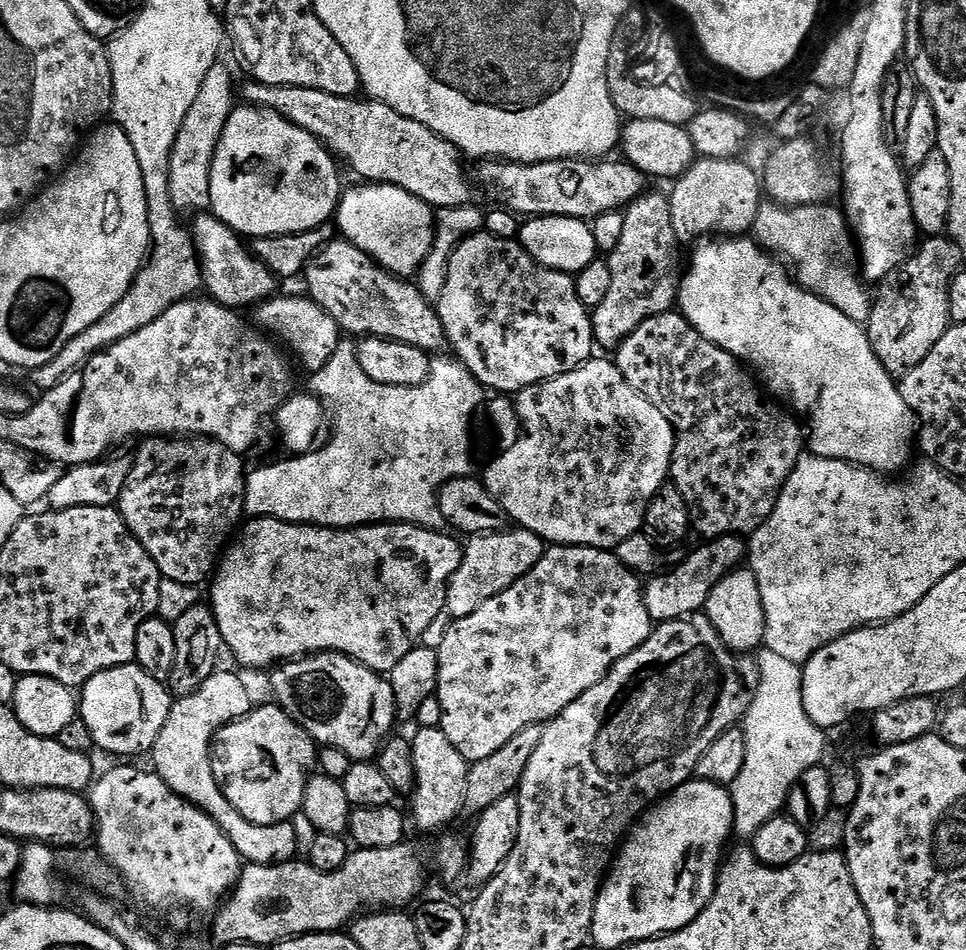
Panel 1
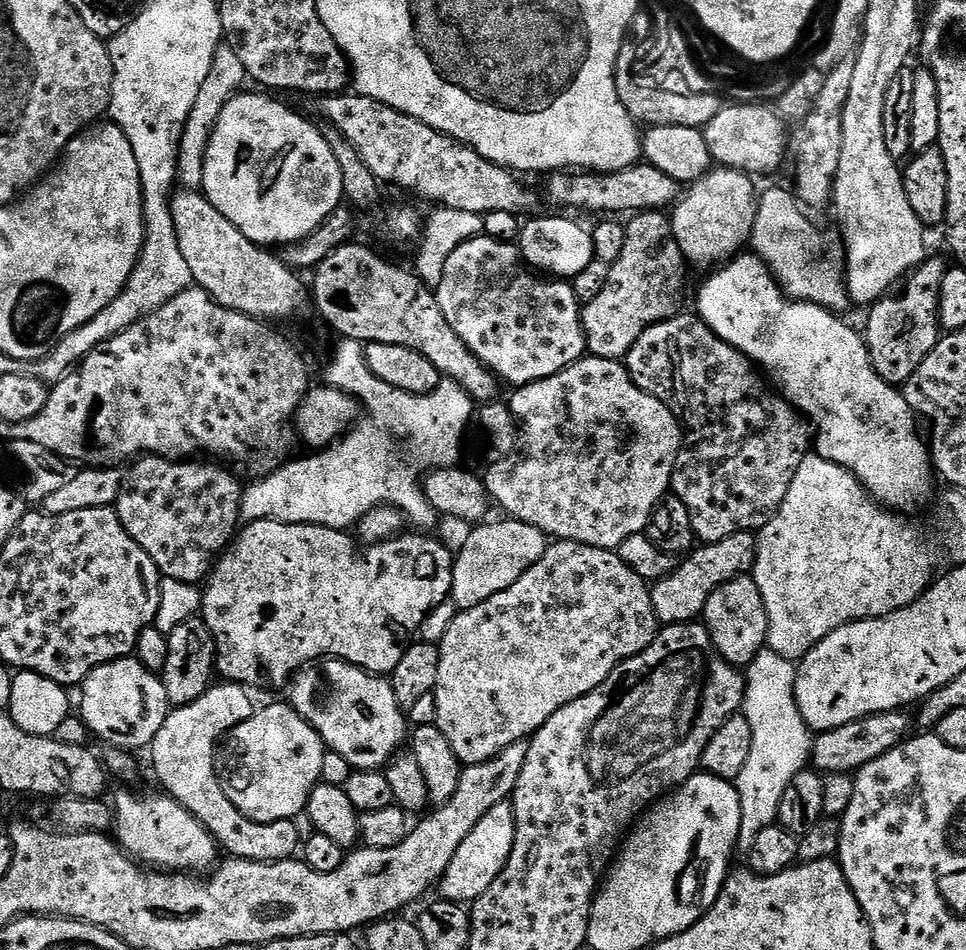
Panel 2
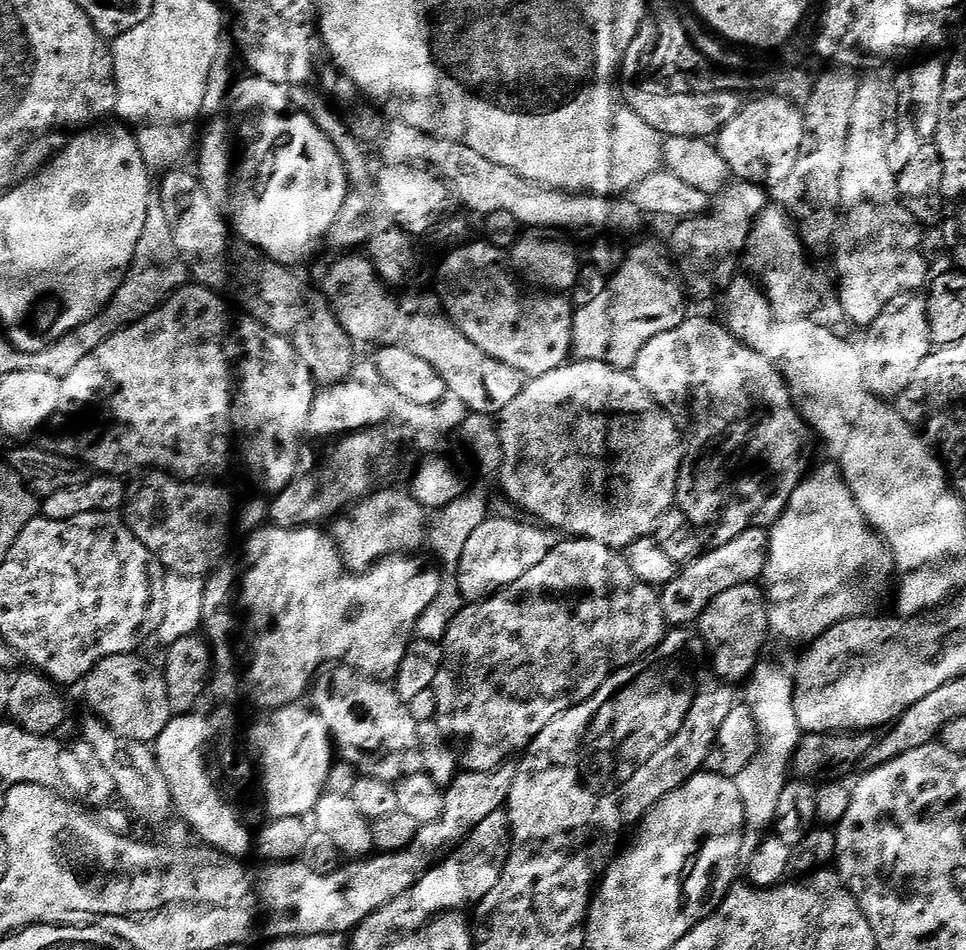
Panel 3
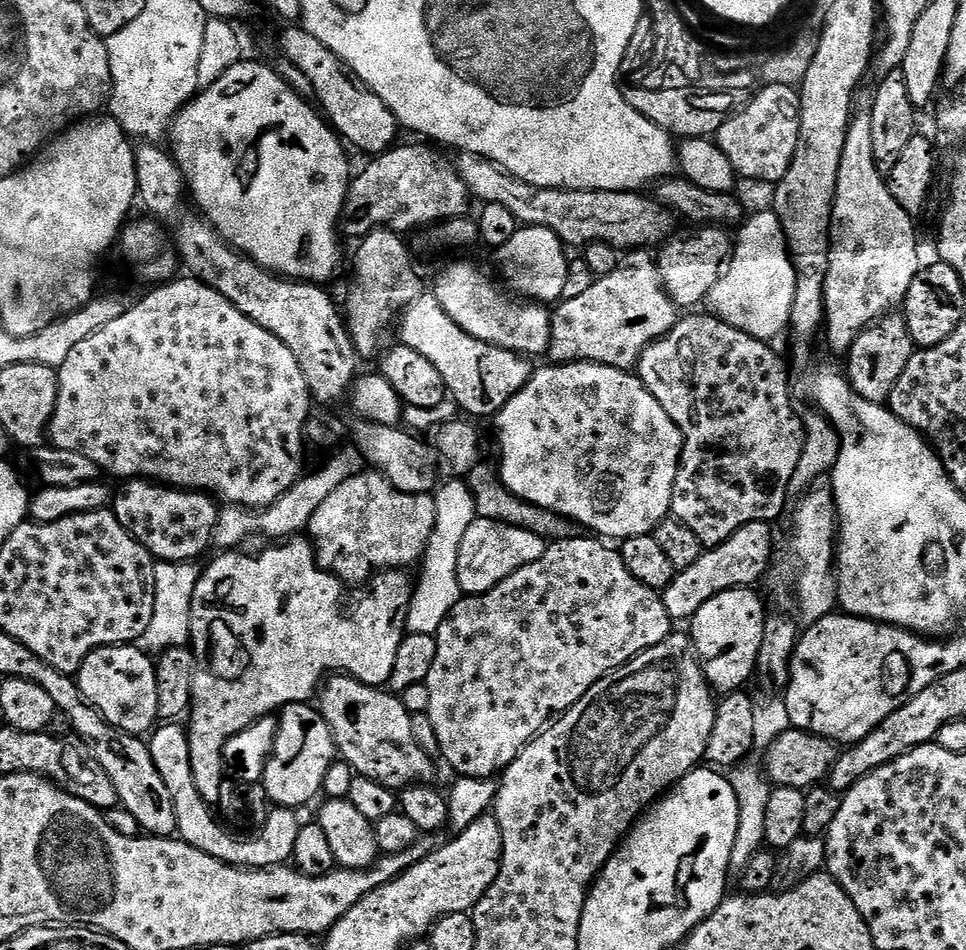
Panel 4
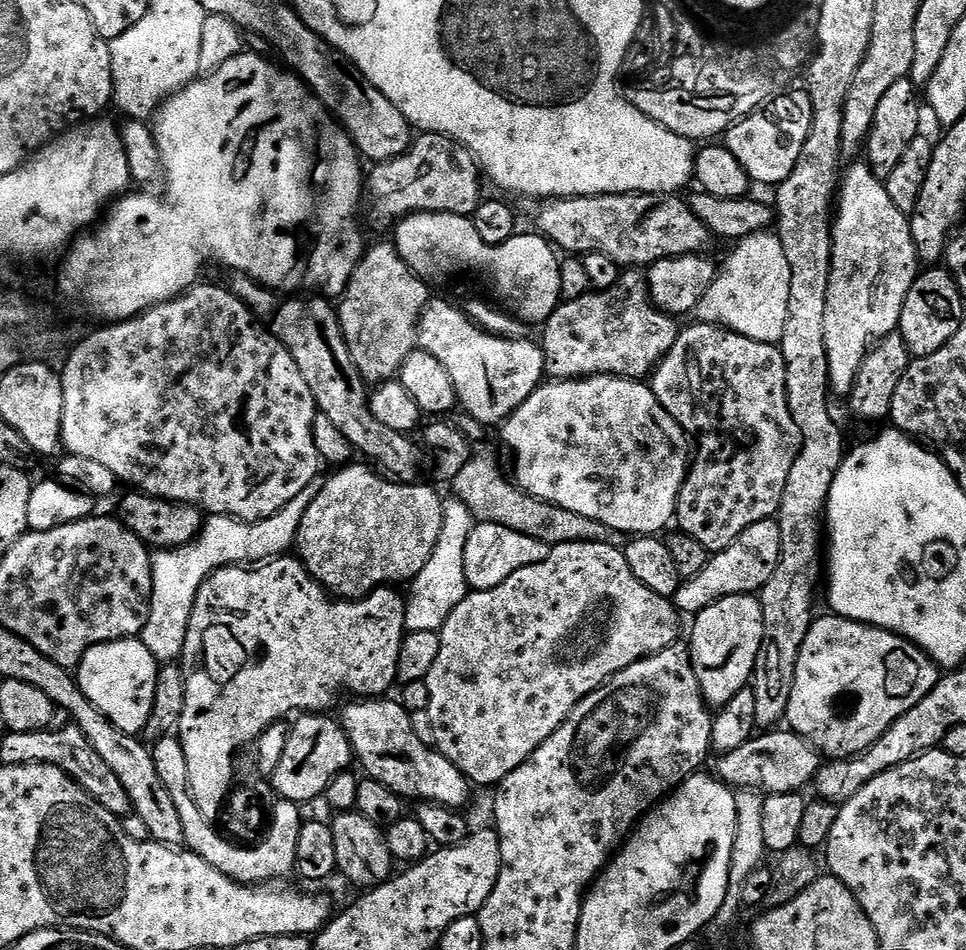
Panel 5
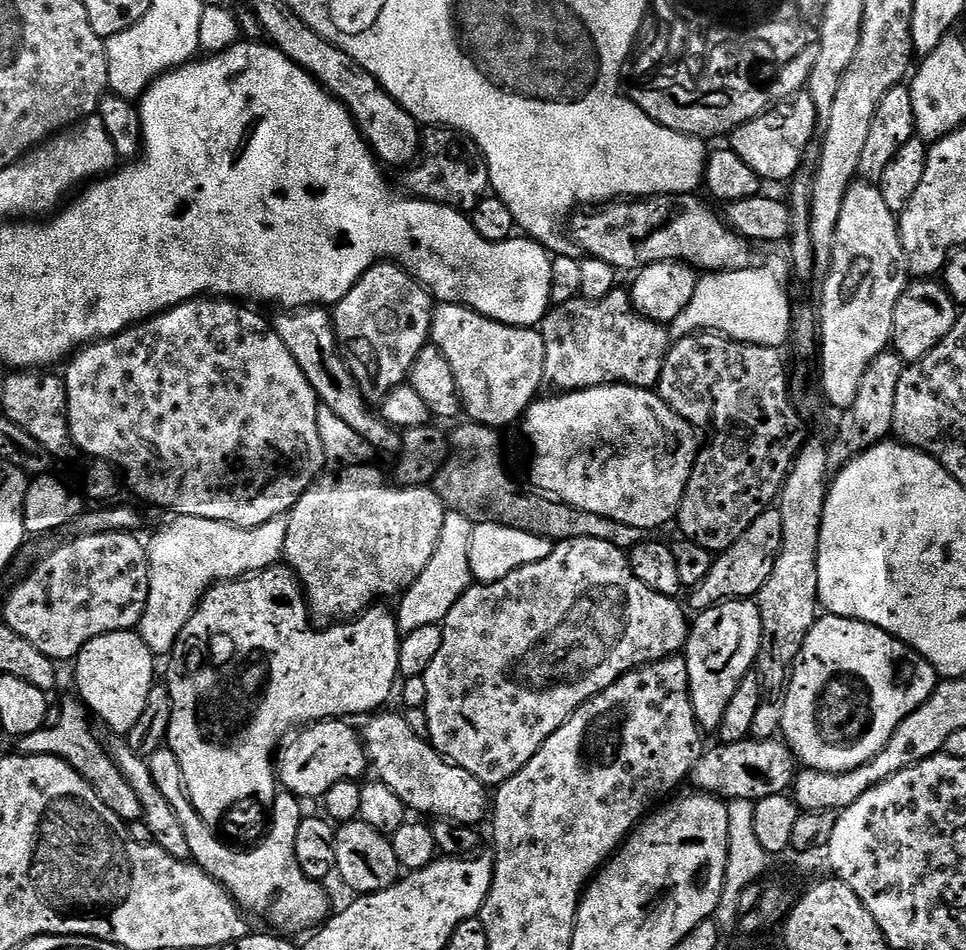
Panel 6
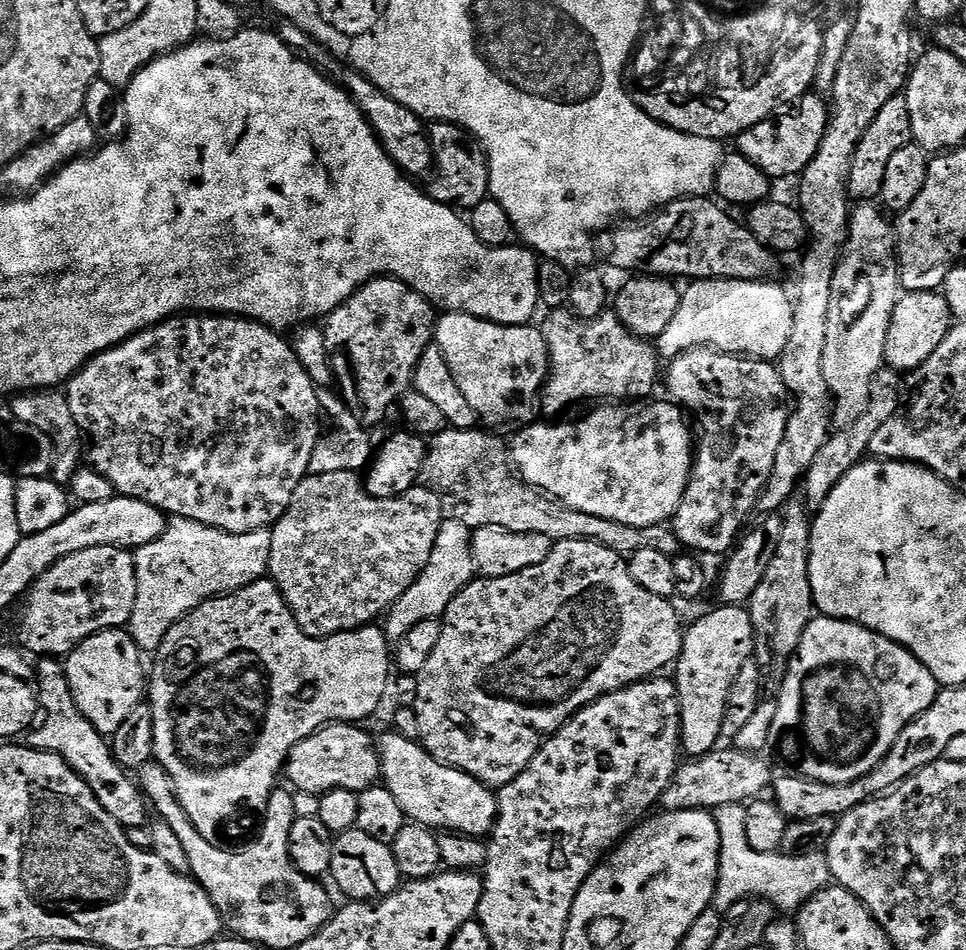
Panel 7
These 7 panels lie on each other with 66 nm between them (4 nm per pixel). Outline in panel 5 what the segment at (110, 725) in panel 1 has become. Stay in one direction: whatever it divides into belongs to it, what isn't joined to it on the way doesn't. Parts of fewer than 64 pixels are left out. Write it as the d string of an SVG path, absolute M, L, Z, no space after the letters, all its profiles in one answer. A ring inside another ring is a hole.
M133 638L90 646L74 675L82 694L86 694L86 698L90 698L90 702L94 702L118 730L139 737L150 718L150 710L154 710L154 690L160 670L161 665L154 654L146 650L144 641Z

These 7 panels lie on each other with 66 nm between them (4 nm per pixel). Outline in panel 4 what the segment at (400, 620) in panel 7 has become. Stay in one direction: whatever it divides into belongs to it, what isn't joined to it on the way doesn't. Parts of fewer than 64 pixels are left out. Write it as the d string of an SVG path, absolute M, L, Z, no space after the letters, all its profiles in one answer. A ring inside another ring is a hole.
M452 478L449 484L443 484L435 491L436 517L434 518L434 534L430 534L430 542L424 551L420 580L415 581L414 593L408 611L407 631L411 634L435 636L442 622L454 610L454 606L462 598L458 582L458 550L462 546L462 538L466 538L466 530L478 519L476 503L467 483L460 478Z

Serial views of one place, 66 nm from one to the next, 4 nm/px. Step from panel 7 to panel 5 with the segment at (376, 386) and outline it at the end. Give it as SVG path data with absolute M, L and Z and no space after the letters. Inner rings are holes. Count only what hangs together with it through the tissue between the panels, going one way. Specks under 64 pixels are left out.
M395 243L376 244L358 262L338 304L346 346L365 385L375 386L399 373L402 362L418 347L420 315L430 299L429 285L398 254Z

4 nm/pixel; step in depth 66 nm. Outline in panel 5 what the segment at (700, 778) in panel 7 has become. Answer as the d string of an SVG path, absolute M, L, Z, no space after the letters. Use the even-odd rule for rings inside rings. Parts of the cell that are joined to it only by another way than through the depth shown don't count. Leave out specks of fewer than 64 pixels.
M768 730L753 735L738 750L725 752L714 769L715 775L733 790L751 790L757 794L800 792L811 785L820 769L822 757L808 741L791 730Z

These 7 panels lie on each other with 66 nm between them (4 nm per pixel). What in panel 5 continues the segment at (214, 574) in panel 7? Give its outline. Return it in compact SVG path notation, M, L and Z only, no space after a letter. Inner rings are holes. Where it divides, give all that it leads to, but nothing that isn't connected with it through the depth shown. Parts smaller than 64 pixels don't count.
M300 502L288 504L277 516L255 522L235 520L232 516L208 516L204 527L200 529L200 535L189 544L184 544L180 548L162 548L151 553L152 601L146 626L140 631L139 639L144 641L146 650L154 654L157 662L176 662L183 657L186 630L190 622L190 614L194 610L196 595L201 586L208 581L209 576L219 568L248 566L253 562L264 562L269 558L285 555L296 543L296 527L300 525L304 509L305 505Z

